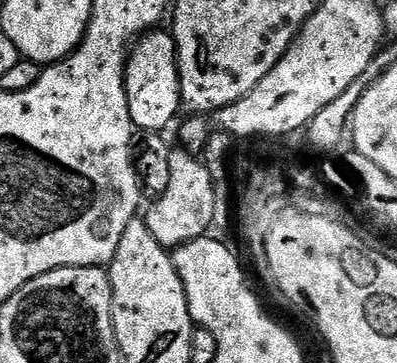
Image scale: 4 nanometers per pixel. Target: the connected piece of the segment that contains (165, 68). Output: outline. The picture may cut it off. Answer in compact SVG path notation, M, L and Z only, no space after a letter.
M148 31L132 44L127 55L127 71L123 74L132 126L145 133L166 130L166 125L181 113L179 57L175 53L175 39L170 32L159 32Z

